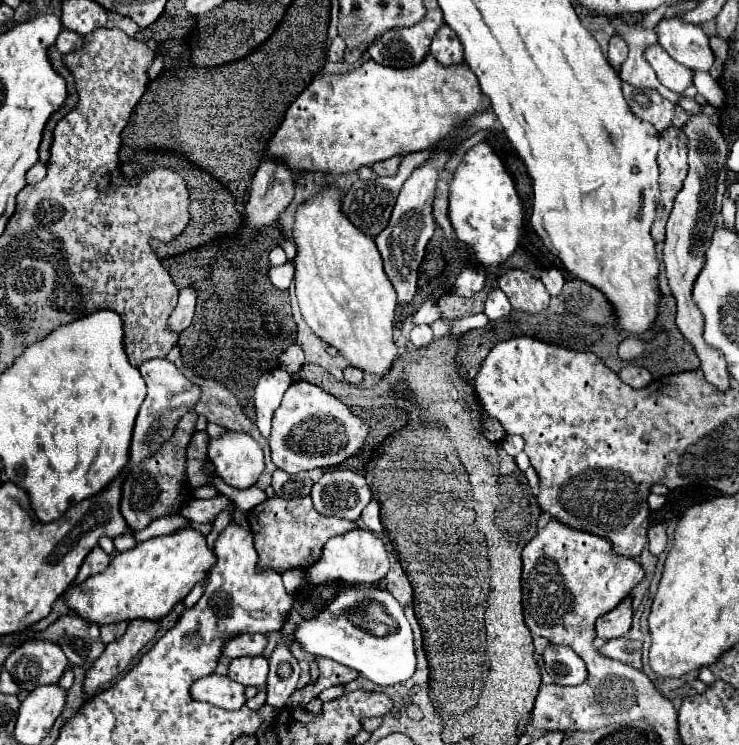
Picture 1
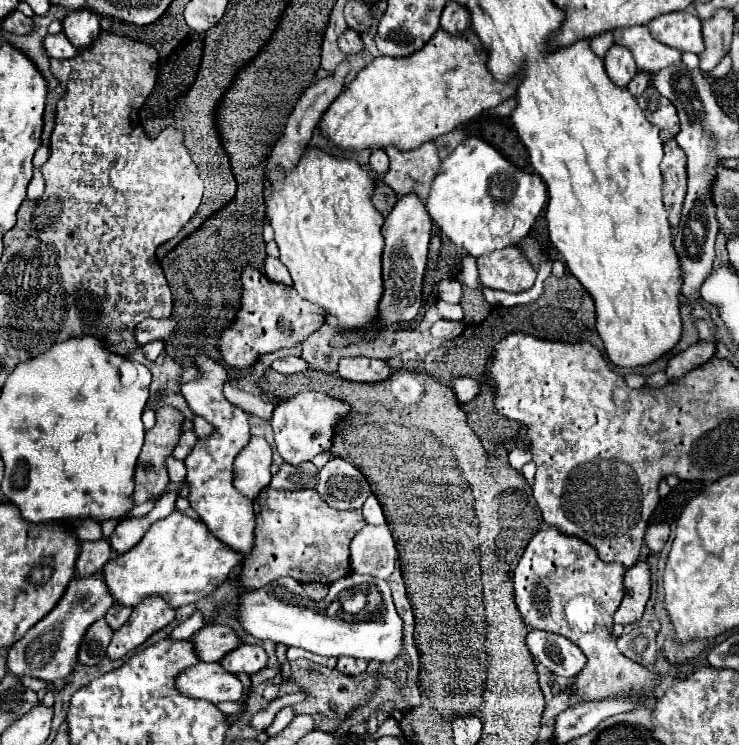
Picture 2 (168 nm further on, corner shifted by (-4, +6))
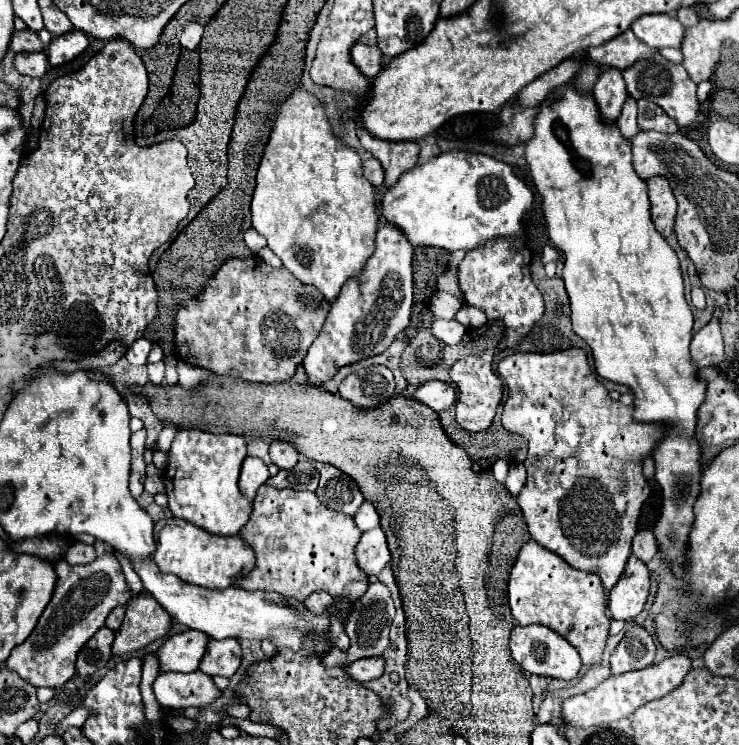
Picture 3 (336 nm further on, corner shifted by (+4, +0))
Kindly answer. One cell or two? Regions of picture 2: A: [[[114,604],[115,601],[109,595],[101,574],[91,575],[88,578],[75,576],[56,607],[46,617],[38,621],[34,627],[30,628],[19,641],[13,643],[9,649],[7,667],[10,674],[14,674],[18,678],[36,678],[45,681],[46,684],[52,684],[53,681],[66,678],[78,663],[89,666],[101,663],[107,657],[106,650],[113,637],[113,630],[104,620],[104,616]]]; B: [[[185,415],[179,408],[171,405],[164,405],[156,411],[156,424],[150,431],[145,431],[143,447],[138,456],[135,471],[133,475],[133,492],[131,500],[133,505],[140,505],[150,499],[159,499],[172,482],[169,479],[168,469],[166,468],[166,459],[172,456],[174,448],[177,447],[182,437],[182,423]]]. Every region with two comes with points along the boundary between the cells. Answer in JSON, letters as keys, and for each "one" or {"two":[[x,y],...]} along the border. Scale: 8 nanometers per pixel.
{"A":{"two":[[103,618],[98,618],[83,633],[77,649],[76,658],[78,662]]},"B":"one"}

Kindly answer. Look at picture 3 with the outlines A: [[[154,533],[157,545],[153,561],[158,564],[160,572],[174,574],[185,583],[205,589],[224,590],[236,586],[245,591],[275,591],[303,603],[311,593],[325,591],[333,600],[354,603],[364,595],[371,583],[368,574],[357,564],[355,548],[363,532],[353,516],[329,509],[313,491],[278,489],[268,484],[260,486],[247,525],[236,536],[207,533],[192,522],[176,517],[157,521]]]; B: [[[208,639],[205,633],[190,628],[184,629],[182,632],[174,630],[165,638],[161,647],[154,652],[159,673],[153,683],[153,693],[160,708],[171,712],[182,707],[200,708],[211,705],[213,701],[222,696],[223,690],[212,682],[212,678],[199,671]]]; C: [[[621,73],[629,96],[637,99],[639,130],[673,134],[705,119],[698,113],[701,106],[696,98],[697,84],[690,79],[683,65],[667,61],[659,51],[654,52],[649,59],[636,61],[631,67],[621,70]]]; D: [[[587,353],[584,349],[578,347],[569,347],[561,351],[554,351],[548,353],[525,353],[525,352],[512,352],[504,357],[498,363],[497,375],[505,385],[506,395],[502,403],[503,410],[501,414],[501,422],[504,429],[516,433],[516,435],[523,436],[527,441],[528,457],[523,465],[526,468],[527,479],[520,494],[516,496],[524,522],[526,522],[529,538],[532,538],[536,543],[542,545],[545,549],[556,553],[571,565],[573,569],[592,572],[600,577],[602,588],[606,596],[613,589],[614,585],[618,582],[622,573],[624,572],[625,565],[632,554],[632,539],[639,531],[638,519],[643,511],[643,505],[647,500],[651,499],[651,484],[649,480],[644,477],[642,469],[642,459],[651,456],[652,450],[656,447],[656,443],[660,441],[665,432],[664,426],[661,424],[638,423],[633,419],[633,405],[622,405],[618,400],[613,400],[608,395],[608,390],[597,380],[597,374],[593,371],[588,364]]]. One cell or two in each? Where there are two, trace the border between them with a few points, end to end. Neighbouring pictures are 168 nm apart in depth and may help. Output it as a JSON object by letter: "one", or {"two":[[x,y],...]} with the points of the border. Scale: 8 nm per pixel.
{"A":{"two":[[238,536],[251,548],[255,556],[255,562],[250,572],[242,576],[235,585]]},"B":{"two":[[198,670],[191,670],[189,672],[159,672]]},"C":{"two":[[637,100],[644,98],[655,102],[680,128]]},"D":"one"}

